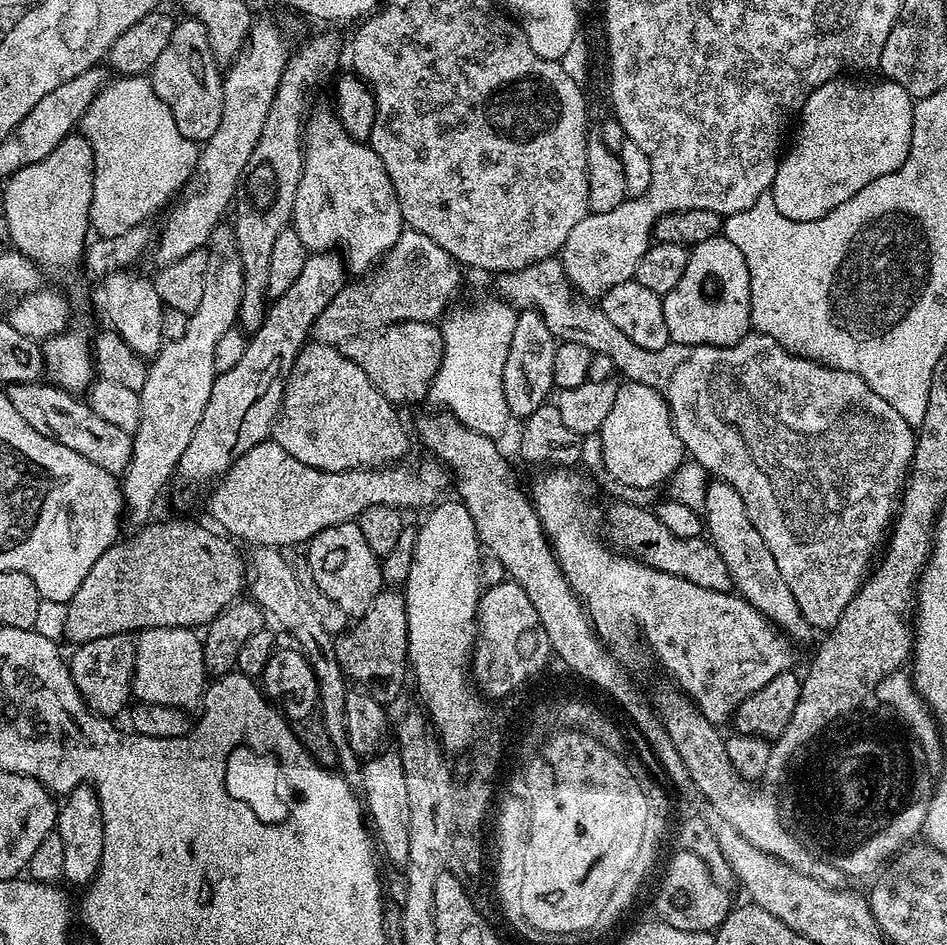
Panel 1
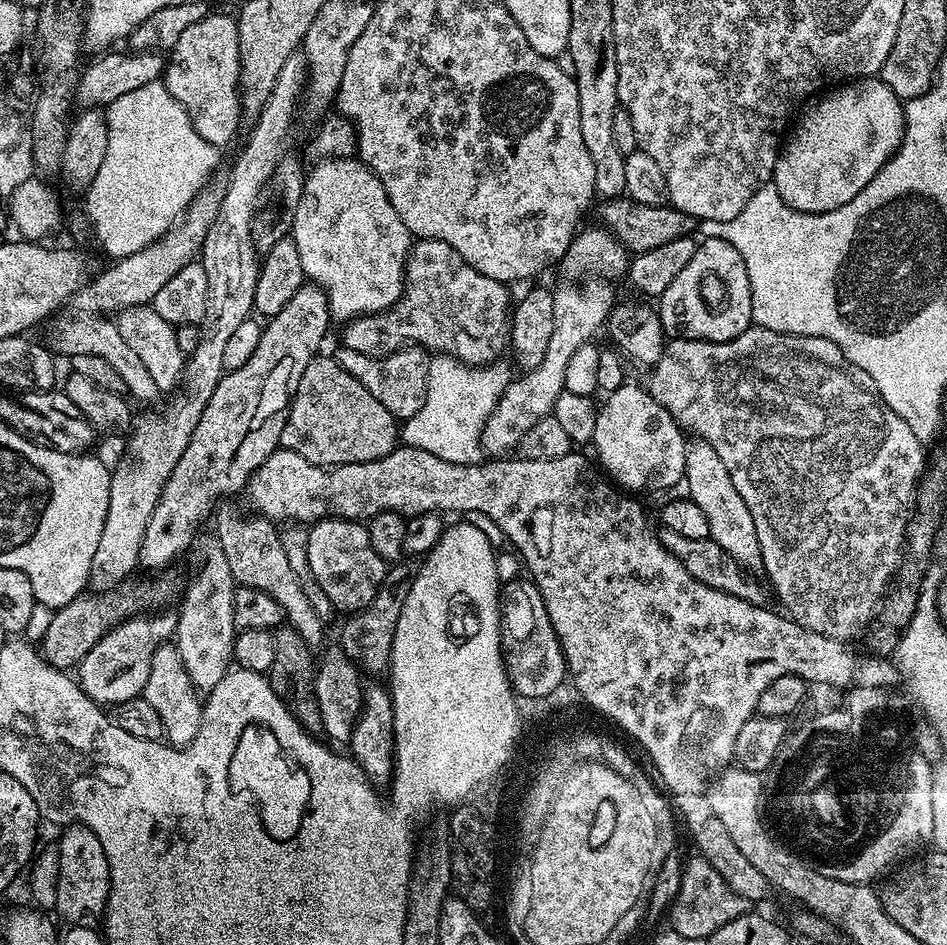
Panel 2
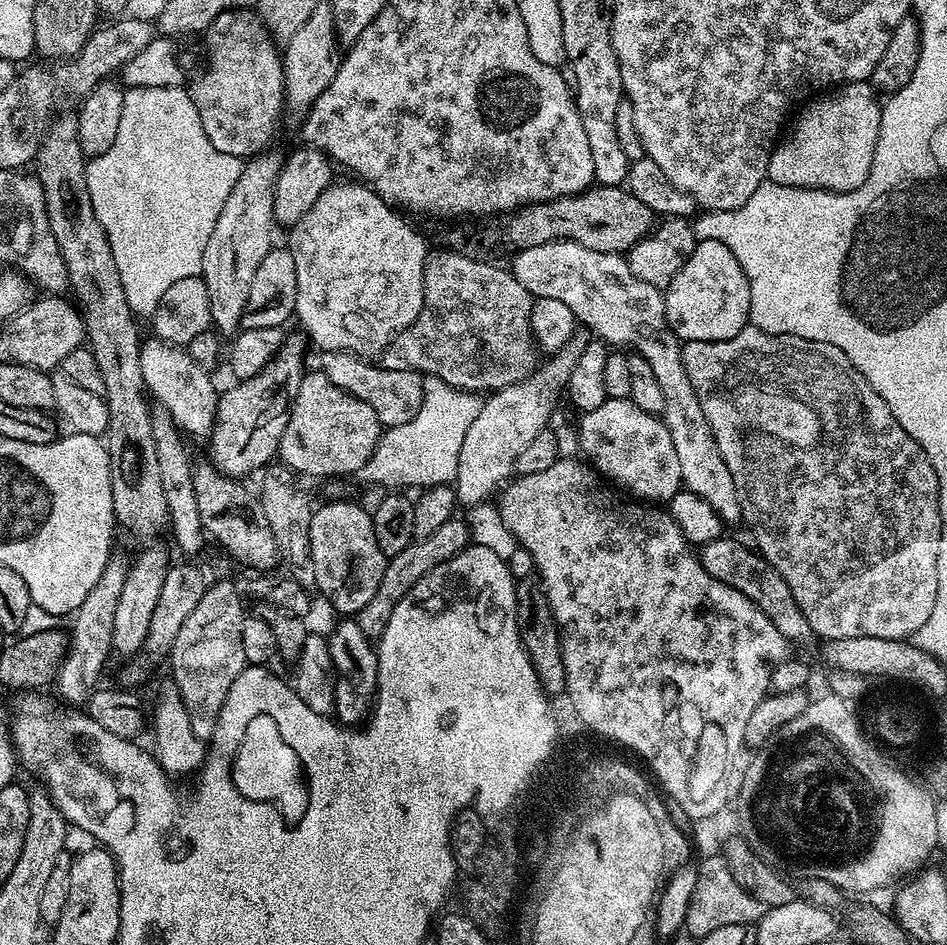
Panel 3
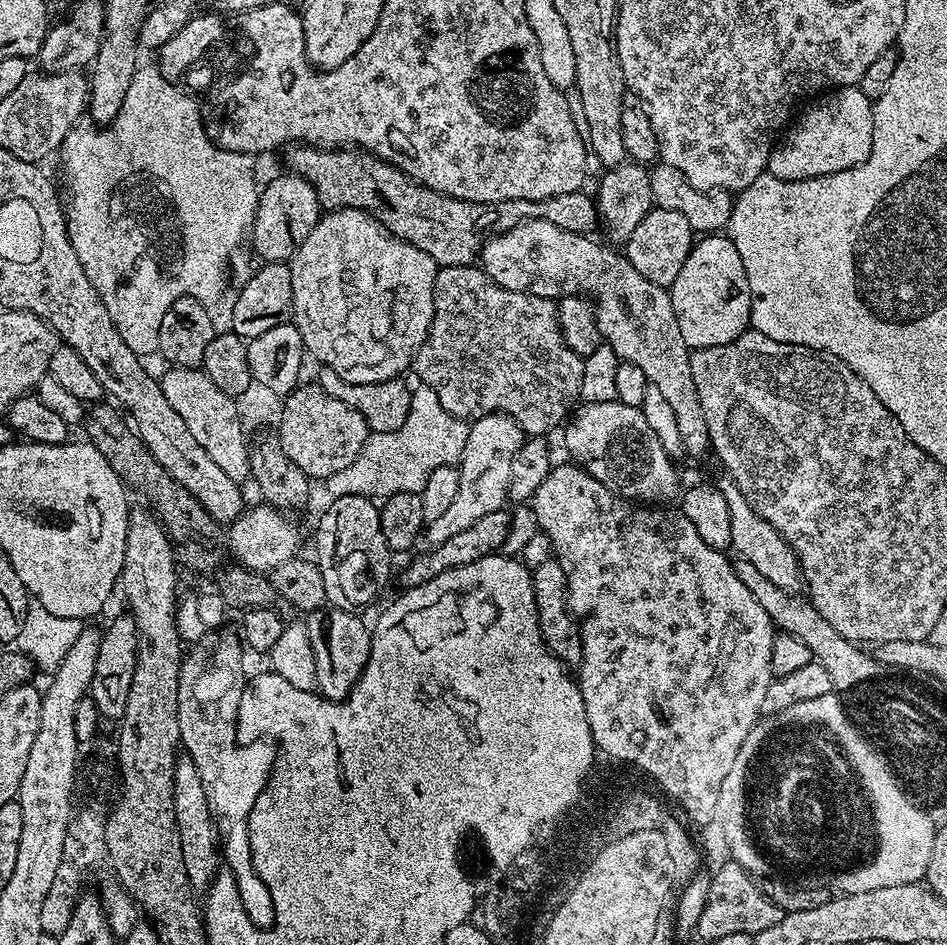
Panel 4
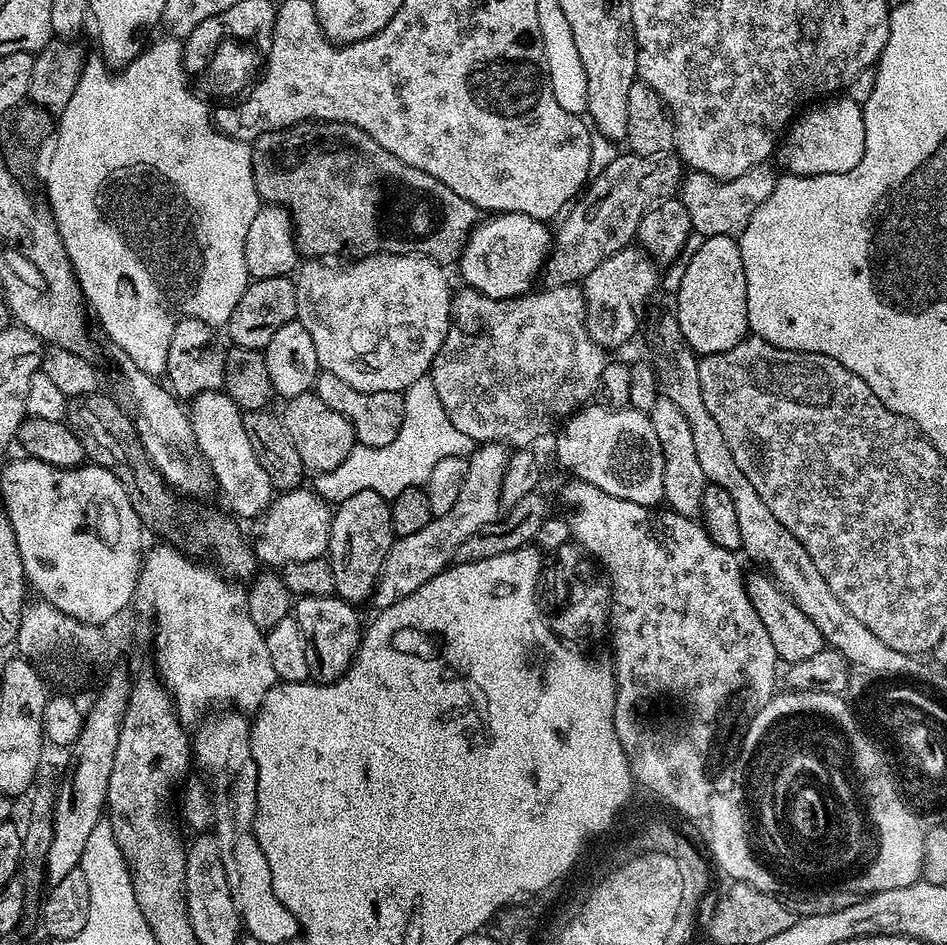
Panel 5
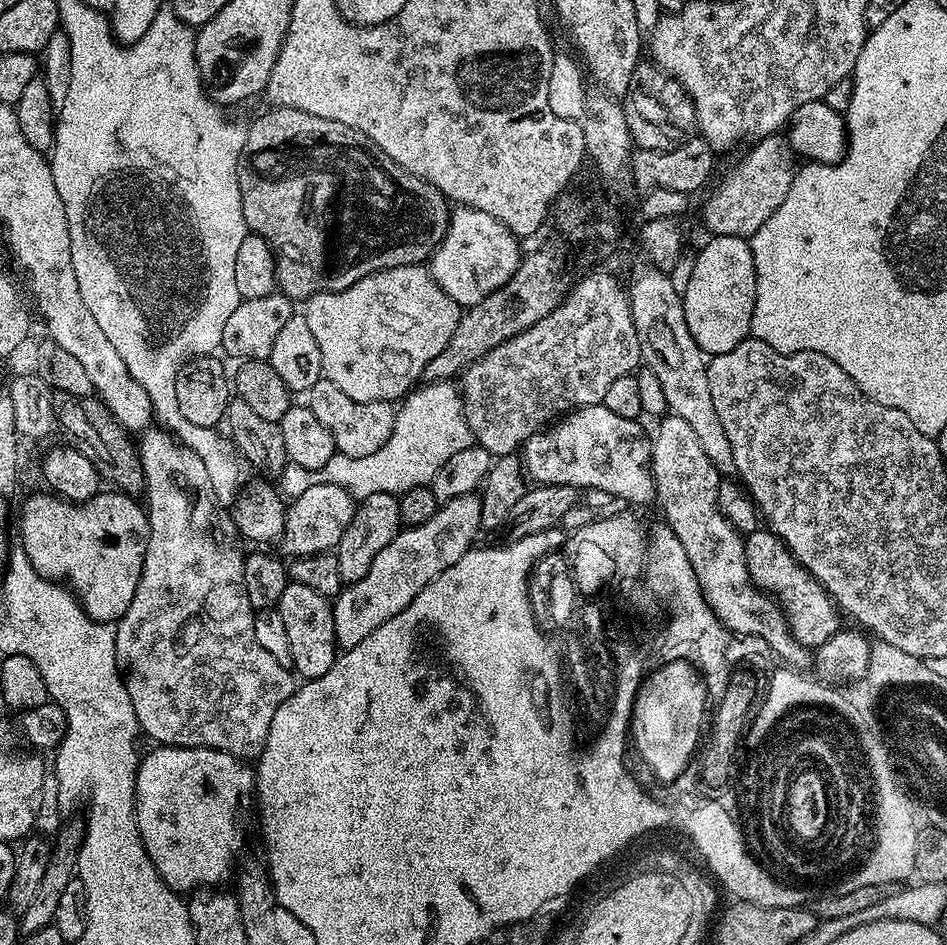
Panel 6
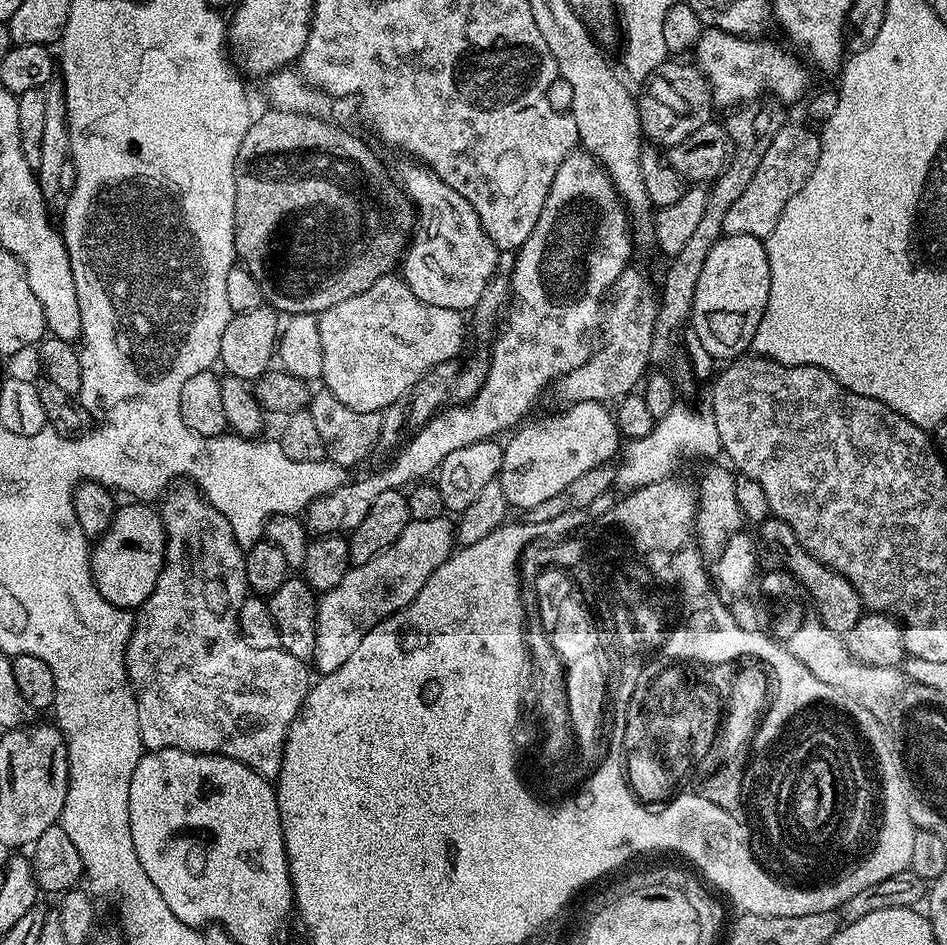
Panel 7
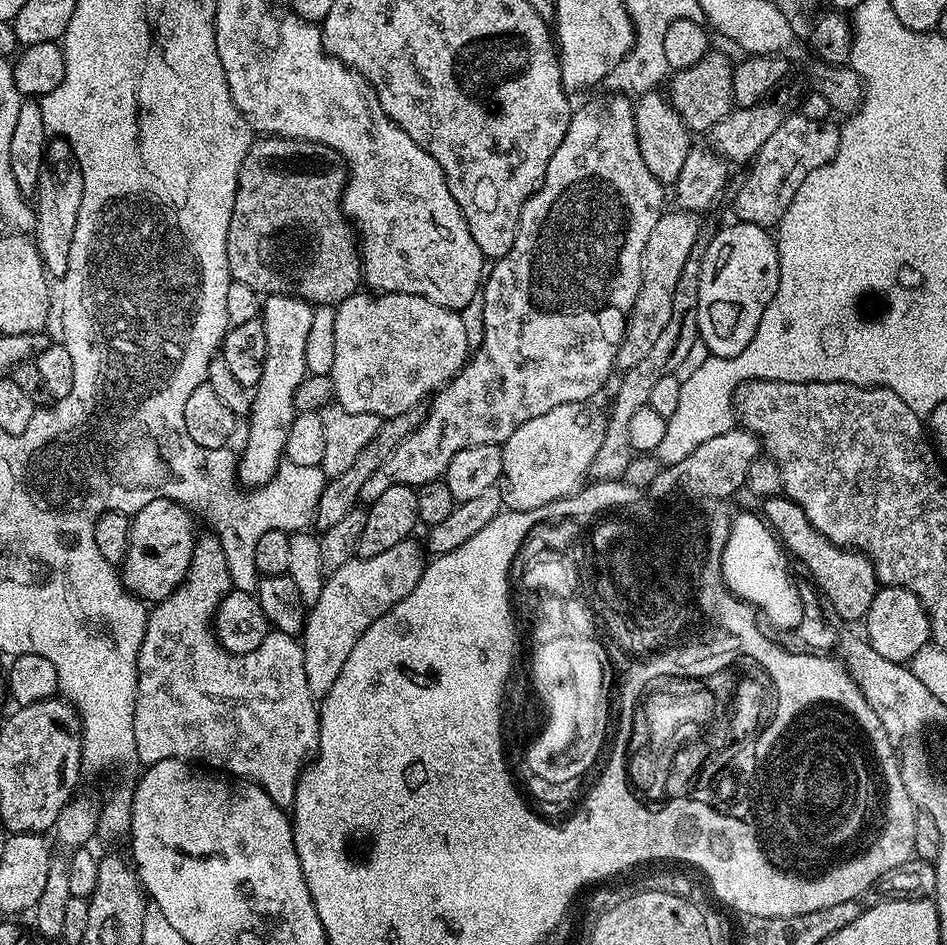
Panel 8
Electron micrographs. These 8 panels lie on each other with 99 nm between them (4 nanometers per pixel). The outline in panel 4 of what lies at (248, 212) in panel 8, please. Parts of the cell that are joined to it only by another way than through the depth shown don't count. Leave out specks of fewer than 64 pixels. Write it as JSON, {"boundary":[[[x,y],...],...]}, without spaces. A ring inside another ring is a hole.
{"boundary":[[[298,144],[289,147],[283,156],[291,171],[312,183],[320,203],[325,209],[360,208],[364,212],[368,212],[395,236],[418,246],[418,250],[430,254],[430,258],[434,258],[434,262],[440,268],[472,264],[495,236],[506,234],[519,224],[525,224],[527,220],[554,222],[554,226],[558,226],[562,230],[585,234],[591,233],[593,231],[591,228],[598,224],[598,209],[595,199],[589,193],[587,196],[587,191],[584,190],[570,194],[558,194],[554,198],[546,198],[545,200],[503,200],[497,204],[483,204],[482,202],[466,202],[462,198],[450,198],[446,194],[430,190],[418,181],[409,178],[406,173],[398,170],[393,164],[388,164],[372,153],[363,150],[313,148],[310,144]]]}

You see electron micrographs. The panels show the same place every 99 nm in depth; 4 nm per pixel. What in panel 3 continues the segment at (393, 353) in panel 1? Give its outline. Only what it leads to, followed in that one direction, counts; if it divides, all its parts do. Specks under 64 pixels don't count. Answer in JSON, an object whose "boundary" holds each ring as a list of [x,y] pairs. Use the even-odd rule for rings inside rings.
{"boundary":[[[326,352],[323,353],[322,371],[330,382],[342,390],[346,390],[354,398],[366,402],[374,414],[378,414],[381,425],[385,429],[402,426],[402,422],[410,422],[414,414],[422,406],[424,397],[424,376],[408,366],[391,366],[379,368],[376,364],[367,364],[367,359],[361,358],[355,352]]]}

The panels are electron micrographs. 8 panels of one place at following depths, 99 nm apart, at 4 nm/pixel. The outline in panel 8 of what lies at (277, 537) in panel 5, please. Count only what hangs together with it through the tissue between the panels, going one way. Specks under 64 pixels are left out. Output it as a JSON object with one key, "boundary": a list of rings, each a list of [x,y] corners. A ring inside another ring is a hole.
{"boundary":[[[608,94],[604,100],[604,108],[599,108],[596,104],[588,104],[585,108],[577,107],[570,118],[570,126],[566,130],[566,138],[562,138],[562,143],[558,145],[558,150],[554,150],[554,158],[550,158],[550,166],[546,166],[546,178],[540,183],[540,188],[526,201],[524,209],[520,215],[520,225],[518,234],[514,238],[514,246],[510,246],[510,254],[506,254],[501,260],[495,261],[487,273],[486,279],[482,284],[484,293],[484,337],[482,346],[475,349],[464,369],[448,381],[443,388],[439,389],[431,397],[427,405],[428,417],[390,454],[390,458],[384,465],[378,466],[374,474],[370,474],[370,479],[366,481],[366,486],[362,486],[360,500],[365,505],[370,505],[378,498],[378,494],[390,490],[390,486],[395,484],[410,484],[419,486],[439,480],[450,466],[450,458],[458,454],[458,450],[466,450],[470,446],[482,446],[483,444],[498,444],[503,446],[530,418],[538,418],[538,414],[546,414],[546,410],[554,410],[554,406],[562,406],[566,402],[578,402],[579,400],[588,402],[600,392],[600,387],[608,380],[608,375],[616,368],[616,356],[620,352],[620,347],[624,345],[624,332],[628,328],[628,318],[632,315],[632,308],[636,305],[638,290],[642,286],[642,258],[646,254],[646,242],[650,242],[650,234],[654,231],[654,226],[658,223],[658,218],[664,215],[666,205],[664,205],[665,185],[650,174],[649,167],[646,166],[645,159],[642,158],[642,150],[636,137],[636,127],[634,126],[634,104],[629,97],[619,94]]]}

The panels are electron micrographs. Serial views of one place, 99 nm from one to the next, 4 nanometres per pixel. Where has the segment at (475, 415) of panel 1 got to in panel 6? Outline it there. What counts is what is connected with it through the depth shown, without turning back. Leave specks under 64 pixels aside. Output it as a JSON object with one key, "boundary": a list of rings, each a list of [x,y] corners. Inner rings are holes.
{"boundary":[[[433,380],[421,383],[399,401],[396,408],[394,434],[374,454],[366,458],[350,458],[337,452],[318,470],[306,470],[302,466],[289,463],[279,473],[278,488],[285,497],[295,498],[306,494],[310,486],[333,484],[345,488],[354,498],[363,498],[370,494],[390,494],[399,497],[400,493],[414,486],[431,485],[438,474],[442,462],[458,450],[473,447],[474,437],[466,422],[464,399],[460,396],[459,387],[452,380]]]}

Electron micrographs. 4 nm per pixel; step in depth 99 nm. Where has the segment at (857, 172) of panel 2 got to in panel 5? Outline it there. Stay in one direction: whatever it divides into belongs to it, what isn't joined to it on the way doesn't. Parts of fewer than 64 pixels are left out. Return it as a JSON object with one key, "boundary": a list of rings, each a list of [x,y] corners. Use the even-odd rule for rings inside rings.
{"boundary":[[[836,94],[805,107],[791,121],[779,145],[778,157],[784,163],[783,171],[794,176],[842,174],[858,166],[865,146],[866,122],[863,107],[846,94]]]}

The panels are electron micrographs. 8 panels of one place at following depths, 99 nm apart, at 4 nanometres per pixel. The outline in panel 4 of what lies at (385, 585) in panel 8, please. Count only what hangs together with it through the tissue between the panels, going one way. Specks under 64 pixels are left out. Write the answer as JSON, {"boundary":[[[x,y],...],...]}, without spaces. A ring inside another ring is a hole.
{"boundary":[[[491,412],[471,421],[466,446],[458,461],[458,494],[454,494],[454,503],[448,507],[446,514],[427,521],[426,540],[428,536],[429,545],[446,542],[446,538],[460,534],[466,526],[474,526],[478,518],[501,511],[509,503],[510,462],[514,462],[514,454],[518,454],[525,439],[526,433],[519,422],[503,412]]]}

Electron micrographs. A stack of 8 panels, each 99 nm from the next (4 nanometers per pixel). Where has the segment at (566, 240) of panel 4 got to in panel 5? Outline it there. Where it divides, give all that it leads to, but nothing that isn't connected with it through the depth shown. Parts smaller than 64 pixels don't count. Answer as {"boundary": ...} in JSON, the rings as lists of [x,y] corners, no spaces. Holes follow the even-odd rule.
{"boundary":[[[502,212],[477,224],[458,261],[463,283],[495,300],[511,300],[533,291],[532,283],[541,275],[554,239],[548,227],[545,221],[517,212]]]}

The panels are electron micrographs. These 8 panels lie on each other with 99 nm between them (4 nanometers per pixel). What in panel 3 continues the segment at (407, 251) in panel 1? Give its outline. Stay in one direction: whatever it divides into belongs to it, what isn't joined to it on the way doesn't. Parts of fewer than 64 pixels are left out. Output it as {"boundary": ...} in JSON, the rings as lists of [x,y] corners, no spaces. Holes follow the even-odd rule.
{"boundary":[[[447,250],[448,252],[433,251],[429,255],[426,266],[424,267],[424,305],[418,314],[418,318],[404,332],[399,332],[395,340],[389,343],[386,352],[387,355],[393,356],[395,363],[400,366],[407,365],[408,359],[411,367],[415,371],[424,376],[437,376],[442,382],[446,382],[450,386],[454,386],[463,392],[474,392],[477,394],[491,394],[497,392],[500,388],[505,388],[511,384],[517,384],[528,379],[535,373],[538,367],[538,359],[536,360],[536,352],[538,353],[538,345],[535,336],[532,335],[532,301],[533,297],[526,290],[526,286],[522,286],[522,282],[518,282],[518,278],[512,276],[511,271],[507,267],[499,268],[496,262],[489,262],[484,258],[477,258],[465,254],[460,250]]]}

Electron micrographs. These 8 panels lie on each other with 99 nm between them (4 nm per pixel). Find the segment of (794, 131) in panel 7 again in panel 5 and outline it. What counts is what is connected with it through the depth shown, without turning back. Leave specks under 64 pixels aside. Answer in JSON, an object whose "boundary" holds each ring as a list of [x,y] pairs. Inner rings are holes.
{"boundary":[[[767,163],[759,164],[733,180],[716,180],[710,174],[689,171],[680,181],[678,199],[682,202],[682,206],[686,206],[686,214],[690,214],[693,233],[704,238],[739,237],[750,222],[754,210],[758,210],[758,206],[762,206],[762,202],[774,190],[778,176],[768,167]]]}

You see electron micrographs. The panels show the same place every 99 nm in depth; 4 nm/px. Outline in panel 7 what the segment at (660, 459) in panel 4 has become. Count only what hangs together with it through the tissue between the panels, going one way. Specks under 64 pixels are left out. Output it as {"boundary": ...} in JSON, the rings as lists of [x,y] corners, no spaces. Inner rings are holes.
{"boundary":[[[598,400],[569,404],[563,409],[565,412],[556,412],[541,420],[529,419],[507,437],[498,479],[513,509],[542,506],[546,498],[554,498],[554,494],[566,490],[574,478],[599,464],[609,463],[611,456],[621,451],[622,437],[615,415],[604,408],[607,407]]]}

